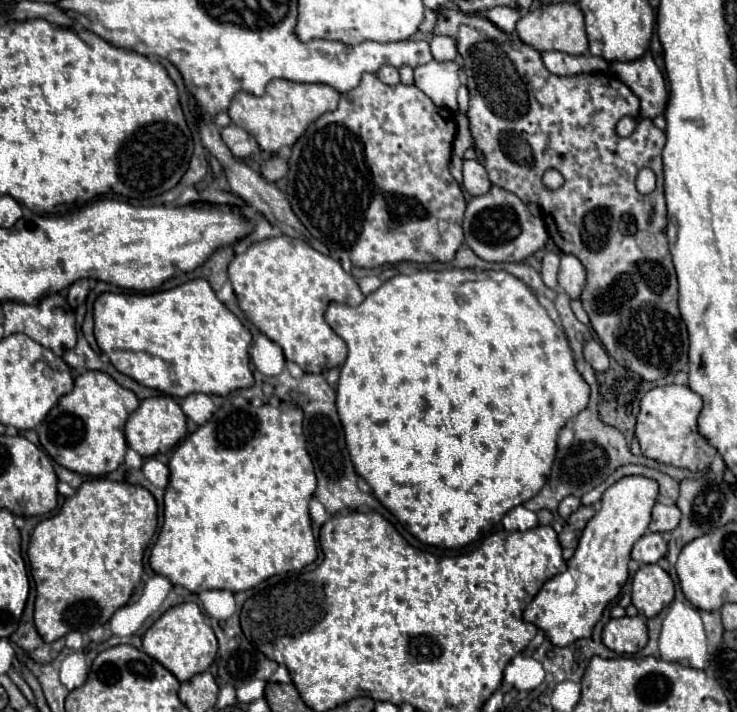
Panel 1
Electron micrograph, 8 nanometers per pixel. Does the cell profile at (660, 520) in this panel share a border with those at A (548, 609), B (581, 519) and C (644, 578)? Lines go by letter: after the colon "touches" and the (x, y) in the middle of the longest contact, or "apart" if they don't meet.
A: touches (650, 515)
B: apart
C: apart

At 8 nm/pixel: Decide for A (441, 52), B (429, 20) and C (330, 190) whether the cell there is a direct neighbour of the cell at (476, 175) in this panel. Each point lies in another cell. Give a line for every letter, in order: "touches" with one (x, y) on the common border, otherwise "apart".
A: apart
B: apart
C: touches (463, 190)

